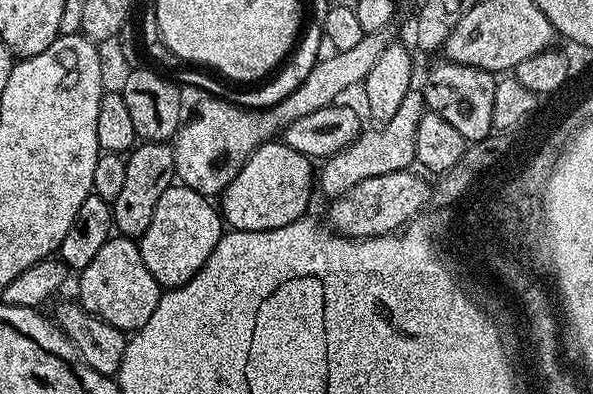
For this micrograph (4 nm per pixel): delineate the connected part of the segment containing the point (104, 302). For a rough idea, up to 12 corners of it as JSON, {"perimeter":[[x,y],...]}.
{"perimeter":[[131,237],[81,269],[77,303],[137,332],[163,289]]}

